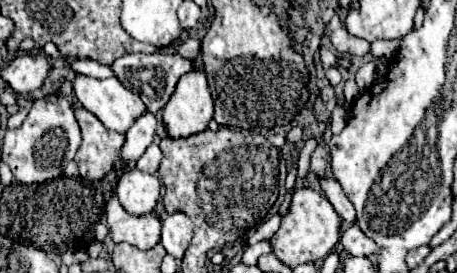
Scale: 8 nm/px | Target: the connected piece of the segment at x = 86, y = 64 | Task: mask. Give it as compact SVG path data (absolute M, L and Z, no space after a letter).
M87 59L85 61L75 61L71 65L71 69L75 73L83 73L83 75L93 77L93 79L105 79L105 77L113 77L115 75L115 71L109 65L101 65L97 61L87 61Z

